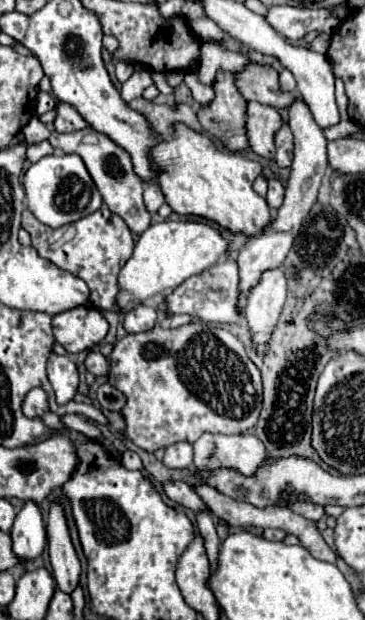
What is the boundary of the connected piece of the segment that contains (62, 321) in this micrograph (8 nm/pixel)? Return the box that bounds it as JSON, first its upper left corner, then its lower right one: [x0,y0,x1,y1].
[53,305,109,353]

